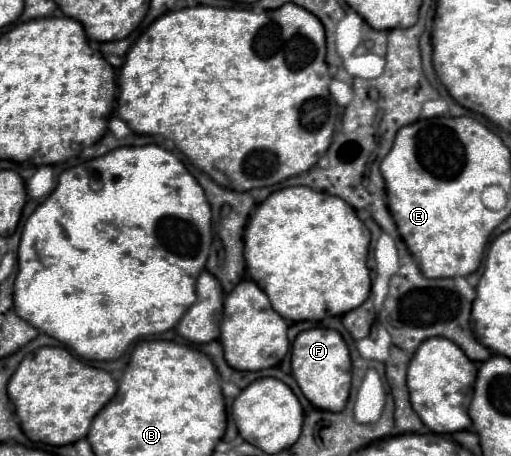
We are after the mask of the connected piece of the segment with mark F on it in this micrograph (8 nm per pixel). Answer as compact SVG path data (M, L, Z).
M311 328L301 332L291 348L291 370L299 388L313 406L329 412L345 408L351 384L351 358L347 344L337 330Z

